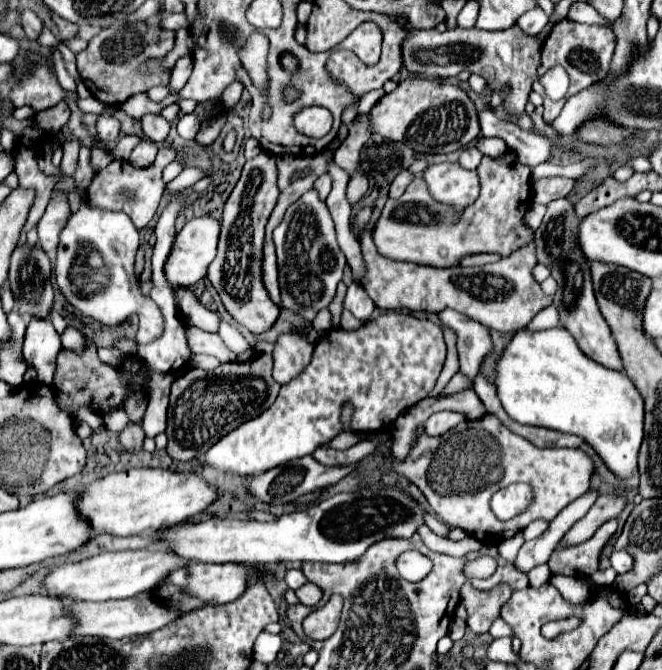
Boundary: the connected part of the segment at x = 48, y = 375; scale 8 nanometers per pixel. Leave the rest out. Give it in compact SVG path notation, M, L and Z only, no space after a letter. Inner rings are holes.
M32 319L24 337L24 359L38 373L38 381L52 385L56 357L62 351L60 335L50 321Z

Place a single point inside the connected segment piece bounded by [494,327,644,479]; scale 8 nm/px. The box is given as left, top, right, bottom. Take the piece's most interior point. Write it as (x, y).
(542, 378)

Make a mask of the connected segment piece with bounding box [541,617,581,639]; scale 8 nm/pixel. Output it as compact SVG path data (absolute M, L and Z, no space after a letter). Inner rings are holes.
M571 617L566 620L556 621L556 622L549 622L542 626L541 634L547 638L553 638L558 634L566 631L571 631L578 627L580 624L581 619L578 617Z

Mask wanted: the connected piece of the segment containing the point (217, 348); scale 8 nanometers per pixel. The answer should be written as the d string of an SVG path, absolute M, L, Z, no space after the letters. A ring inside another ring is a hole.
M186 323L186 339L188 339L188 347L192 353L212 355L220 363L228 363L228 361L236 359L236 355L224 345L220 335L216 335L216 333L206 333L206 331Z

